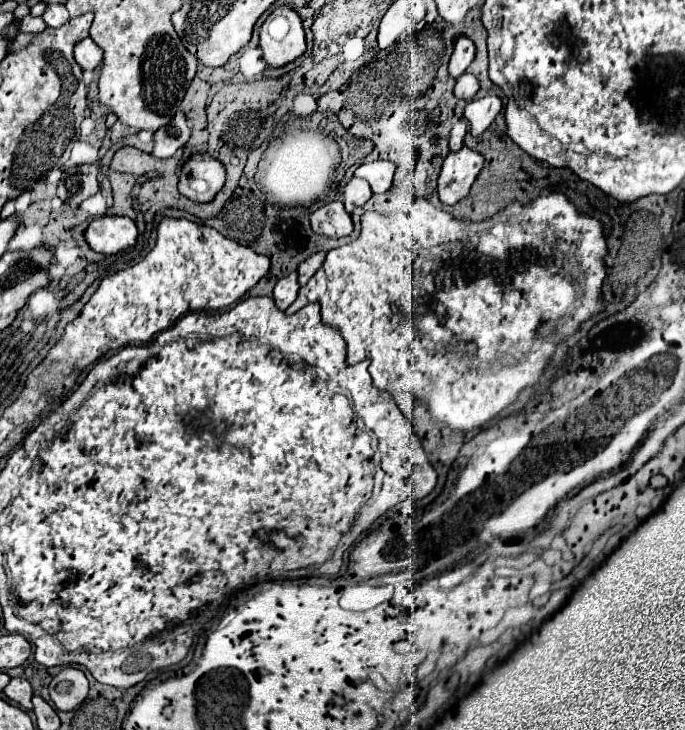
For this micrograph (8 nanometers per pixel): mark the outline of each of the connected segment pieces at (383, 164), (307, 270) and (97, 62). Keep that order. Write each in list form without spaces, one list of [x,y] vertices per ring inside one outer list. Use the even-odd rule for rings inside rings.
[[[371,161],[355,169],[355,177],[369,181],[373,193],[385,193],[391,187],[395,165],[391,161]]]
[[[313,253],[305,263],[299,265],[297,273],[299,273],[299,283],[307,285],[307,281],[315,275],[315,271],[321,267],[321,263],[325,261],[325,253]]]
[[[87,37],[75,45],[75,61],[81,65],[81,69],[93,71],[93,69],[101,67],[103,49],[97,47],[97,43],[93,39]]]

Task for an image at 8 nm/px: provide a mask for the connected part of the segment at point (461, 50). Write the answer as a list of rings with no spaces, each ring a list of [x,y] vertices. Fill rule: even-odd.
[[[461,37],[455,43],[455,51],[449,61],[449,75],[457,79],[459,75],[465,73],[465,69],[473,63],[473,59],[475,59],[475,43],[467,37]]]

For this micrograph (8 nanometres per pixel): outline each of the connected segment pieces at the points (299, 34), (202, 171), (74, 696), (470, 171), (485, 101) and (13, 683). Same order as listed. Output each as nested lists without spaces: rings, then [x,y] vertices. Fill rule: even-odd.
[[[277,7],[259,29],[259,45],[269,67],[283,67],[305,53],[305,31],[293,7]]]
[[[195,151],[183,165],[179,191],[199,203],[211,201],[225,183],[225,165],[205,151]]]
[[[65,667],[49,683],[49,695],[59,711],[73,711],[89,697],[89,681],[81,669]]]
[[[463,145],[463,149],[457,153],[449,153],[439,173],[439,187],[437,187],[439,199],[445,205],[455,205],[463,197],[467,197],[483,165],[485,165],[485,157],[469,149],[467,145]]]
[[[487,95],[483,99],[473,99],[465,107],[465,119],[469,121],[471,135],[475,135],[475,137],[481,135],[495,121],[501,107],[503,107],[503,103],[497,95]]]
[[[11,679],[9,681],[9,685],[3,689],[3,693],[9,697],[9,699],[13,699],[15,703],[19,703],[21,707],[25,707],[25,709],[33,709],[33,703],[31,703],[31,699],[33,699],[33,689],[31,689],[31,685],[29,685],[29,681],[27,679]]]

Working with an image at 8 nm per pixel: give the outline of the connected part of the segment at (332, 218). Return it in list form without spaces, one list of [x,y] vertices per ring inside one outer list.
[[[331,201],[311,213],[311,229],[317,235],[325,237],[345,237],[353,231],[349,213],[343,207],[343,201]]]

